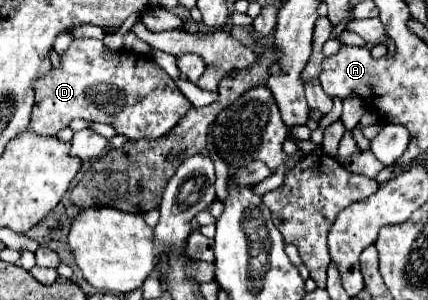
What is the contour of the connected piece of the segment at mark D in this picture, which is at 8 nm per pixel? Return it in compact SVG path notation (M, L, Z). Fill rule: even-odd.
M74 39L60 55L60 67L50 69L34 83L30 129L38 135L56 135L72 119L110 123L128 139L158 139L166 135L192 107L176 83L146 55L108 51L102 41Z

